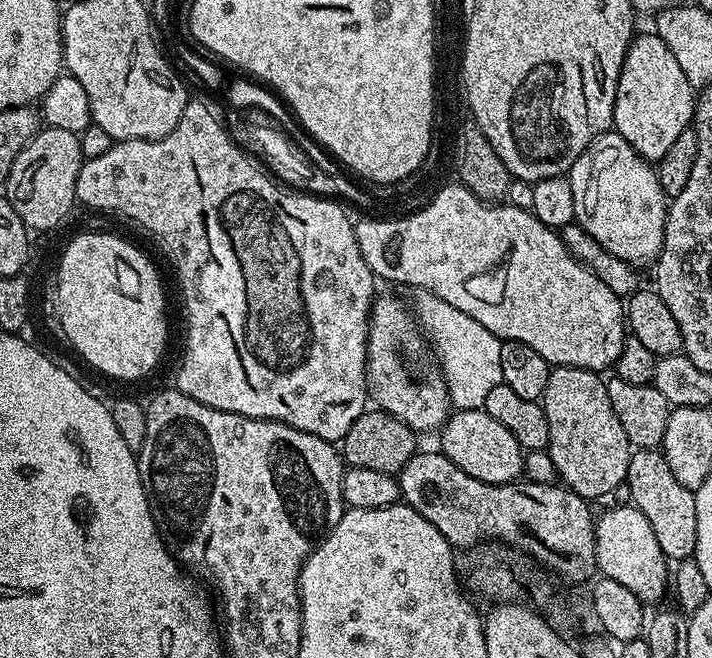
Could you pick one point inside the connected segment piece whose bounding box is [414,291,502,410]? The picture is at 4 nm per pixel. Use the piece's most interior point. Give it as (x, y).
(470, 357)

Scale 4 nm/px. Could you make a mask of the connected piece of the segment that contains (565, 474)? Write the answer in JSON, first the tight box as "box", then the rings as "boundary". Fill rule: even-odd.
{"box":[542,367,634,502],"boundary":[[[553,367],[548,374],[542,403],[546,424],[550,426],[546,450],[550,454],[550,462],[554,462],[554,470],[563,487],[569,488],[583,500],[595,502],[599,496],[610,495],[619,484],[621,487],[627,481],[634,449],[626,438],[626,430],[622,430],[622,422],[618,422],[618,414],[614,414],[614,406],[610,406],[608,386],[601,373],[592,372],[588,368]]]}

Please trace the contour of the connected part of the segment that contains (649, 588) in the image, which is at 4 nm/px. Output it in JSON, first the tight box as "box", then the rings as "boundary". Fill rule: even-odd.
{"box":[594,502,670,606],"boundary":[[[625,502],[617,508],[608,508],[597,515],[594,520],[596,526],[596,567],[599,575],[605,580],[622,582],[626,590],[630,590],[645,606],[652,606],[663,598],[664,592],[670,588],[670,564],[666,559],[662,546],[658,546],[658,538],[654,538],[654,529],[646,519],[646,514],[638,510],[631,503]]]}

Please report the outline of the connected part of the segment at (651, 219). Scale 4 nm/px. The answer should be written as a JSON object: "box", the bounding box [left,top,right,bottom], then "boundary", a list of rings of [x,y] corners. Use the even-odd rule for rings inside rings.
{"box":[566,130,668,265],"boundary":[[[614,130],[603,132],[600,137],[593,142],[591,148],[580,155],[578,162],[574,162],[574,166],[566,174],[566,179],[570,187],[573,188],[575,223],[580,224],[582,230],[586,230],[586,234],[590,234],[590,238],[594,238],[594,242],[598,242],[598,246],[602,246],[602,250],[610,250],[610,254],[622,258],[627,264],[655,265],[656,261],[660,259],[660,251],[664,245],[664,227],[666,226],[666,218],[668,217],[668,204],[666,203],[666,197],[660,185],[656,168],[653,167],[649,161],[640,157],[634,150],[634,146],[630,146],[630,142],[626,142],[626,138],[622,138]]]}

